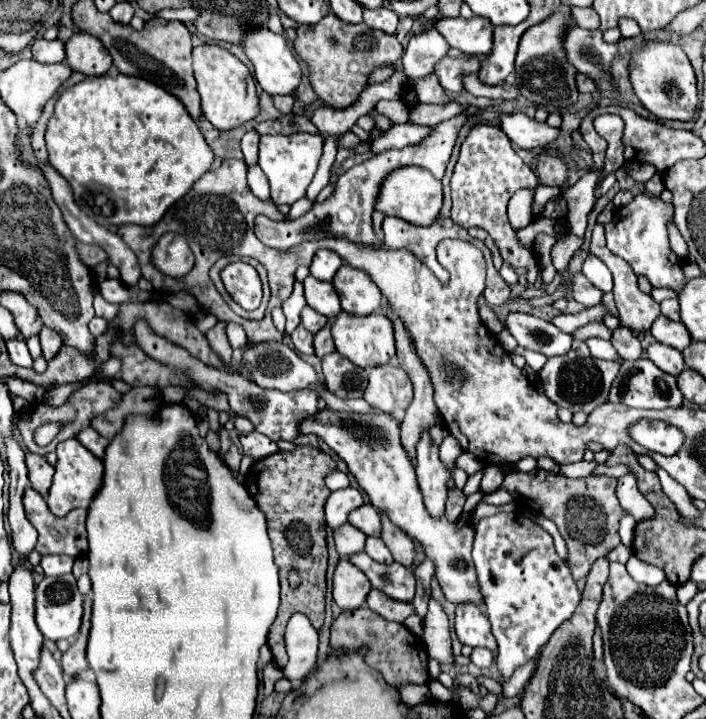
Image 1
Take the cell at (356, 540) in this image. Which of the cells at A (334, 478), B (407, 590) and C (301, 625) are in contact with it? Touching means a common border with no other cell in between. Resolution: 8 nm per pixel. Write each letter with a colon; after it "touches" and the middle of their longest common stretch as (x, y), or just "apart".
A: apart
B: touches (356, 552)
C: apart

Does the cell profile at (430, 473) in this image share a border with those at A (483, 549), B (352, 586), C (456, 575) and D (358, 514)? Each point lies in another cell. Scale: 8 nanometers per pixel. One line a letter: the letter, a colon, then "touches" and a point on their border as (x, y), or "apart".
A: apart
B: apart
C: touches (421, 493)
D: apart

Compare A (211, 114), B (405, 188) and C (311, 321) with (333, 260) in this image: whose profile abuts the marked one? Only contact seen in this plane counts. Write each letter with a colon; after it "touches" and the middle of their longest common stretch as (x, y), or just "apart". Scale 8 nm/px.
A: apart
B: apart
C: apart

